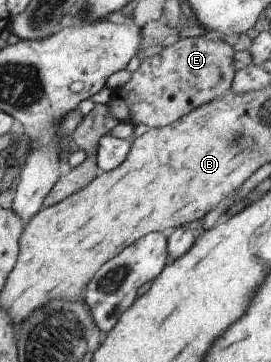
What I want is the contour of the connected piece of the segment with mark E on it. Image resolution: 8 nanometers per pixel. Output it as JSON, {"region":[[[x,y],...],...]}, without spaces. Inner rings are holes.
{"region":[[[206,32],[197,37],[179,39],[154,56],[140,59],[140,64],[131,73],[129,81],[123,87],[111,90],[110,100],[107,103],[108,114],[120,122],[130,123],[133,126],[142,123],[151,129],[173,123],[187,112],[211,100],[222,98],[230,91],[230,83],[235,73],[234,65],[231,63],[235,52],[231,46],[231,42],[225,41],[219,35]]]}

